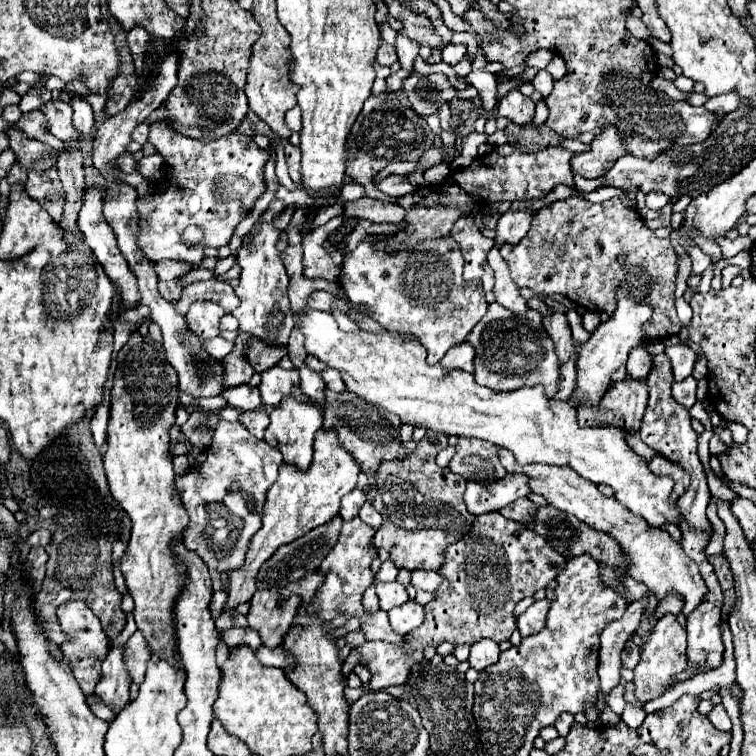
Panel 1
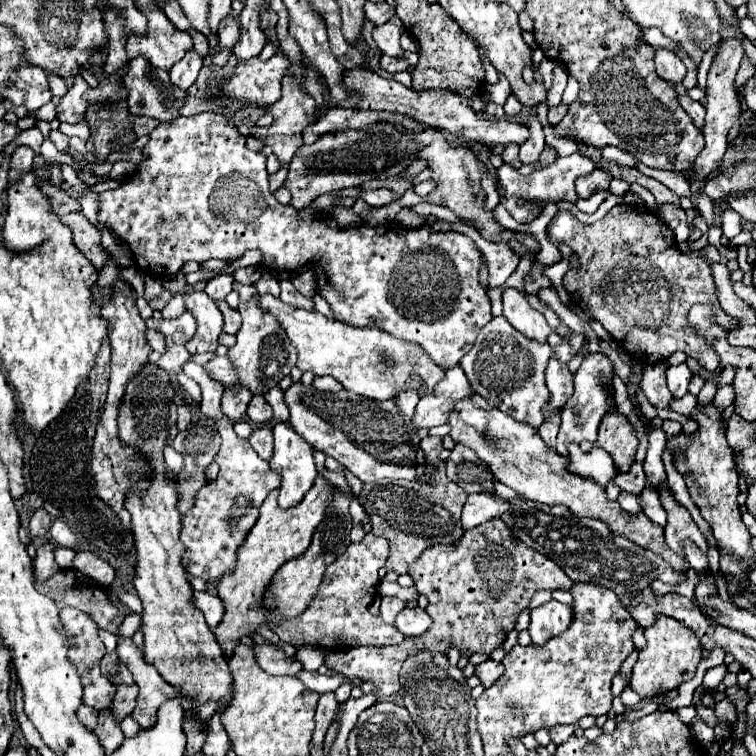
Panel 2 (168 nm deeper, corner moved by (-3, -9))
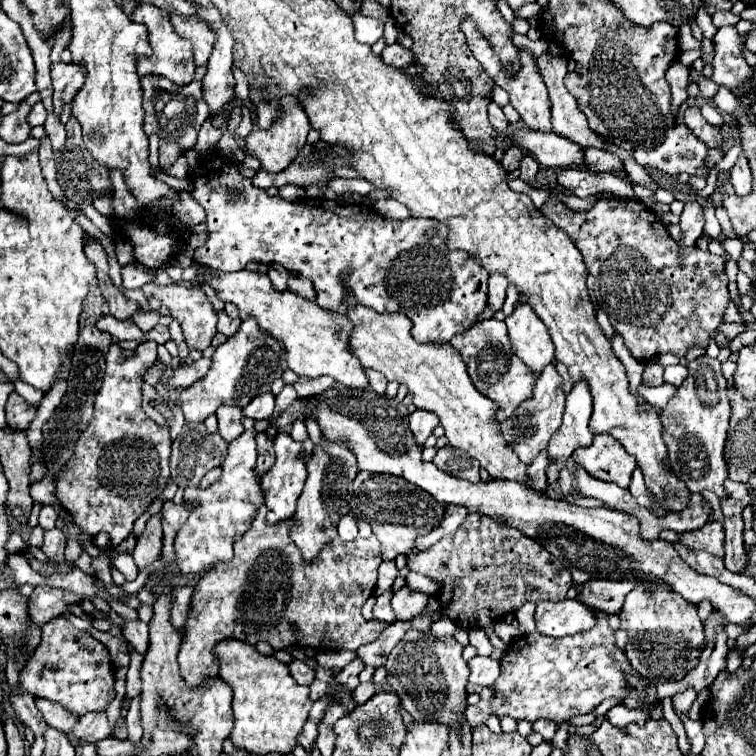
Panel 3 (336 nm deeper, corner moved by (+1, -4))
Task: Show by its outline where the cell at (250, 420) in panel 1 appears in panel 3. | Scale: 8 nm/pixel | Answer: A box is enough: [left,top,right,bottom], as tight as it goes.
[255,432,273,476]

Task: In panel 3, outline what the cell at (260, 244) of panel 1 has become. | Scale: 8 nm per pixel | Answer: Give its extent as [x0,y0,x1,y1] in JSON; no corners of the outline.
[179,316,289,422]

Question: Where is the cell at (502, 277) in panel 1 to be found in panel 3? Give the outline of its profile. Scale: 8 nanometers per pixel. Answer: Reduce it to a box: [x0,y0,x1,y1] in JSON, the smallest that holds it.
[505,304,553,374]

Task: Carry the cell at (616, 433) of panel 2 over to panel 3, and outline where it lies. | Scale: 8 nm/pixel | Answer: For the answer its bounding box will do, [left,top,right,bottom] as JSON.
[571,434,637,488]

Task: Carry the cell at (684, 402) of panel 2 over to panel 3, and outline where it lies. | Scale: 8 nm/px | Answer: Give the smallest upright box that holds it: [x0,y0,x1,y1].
[639,384,675,410]

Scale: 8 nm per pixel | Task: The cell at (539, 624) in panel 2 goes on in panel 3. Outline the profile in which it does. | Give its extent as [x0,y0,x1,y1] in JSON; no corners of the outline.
[535,600,593,636]

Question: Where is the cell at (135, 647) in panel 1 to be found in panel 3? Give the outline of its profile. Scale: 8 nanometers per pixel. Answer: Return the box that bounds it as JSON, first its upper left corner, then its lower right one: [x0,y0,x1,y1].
[69,712,111,742]

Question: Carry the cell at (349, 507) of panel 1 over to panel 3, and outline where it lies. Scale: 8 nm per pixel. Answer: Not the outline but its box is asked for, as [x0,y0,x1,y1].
[339,516,357,540]

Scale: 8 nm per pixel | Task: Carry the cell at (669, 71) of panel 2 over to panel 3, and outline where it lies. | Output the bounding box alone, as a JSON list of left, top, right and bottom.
[665,62,689,112]

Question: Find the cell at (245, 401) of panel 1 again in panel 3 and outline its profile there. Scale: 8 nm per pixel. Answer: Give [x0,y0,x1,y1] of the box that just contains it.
[243,392,275,420]

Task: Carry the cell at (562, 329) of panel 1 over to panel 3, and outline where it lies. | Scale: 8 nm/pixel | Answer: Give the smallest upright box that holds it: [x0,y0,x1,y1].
[501,364,565,464]

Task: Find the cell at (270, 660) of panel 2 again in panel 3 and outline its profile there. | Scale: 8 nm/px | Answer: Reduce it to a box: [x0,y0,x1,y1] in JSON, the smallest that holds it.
[287,658,315,686]

